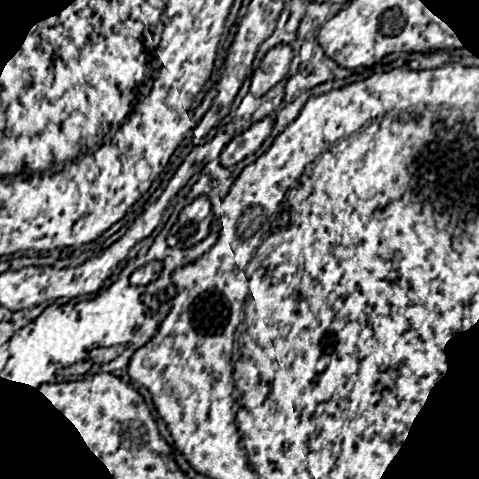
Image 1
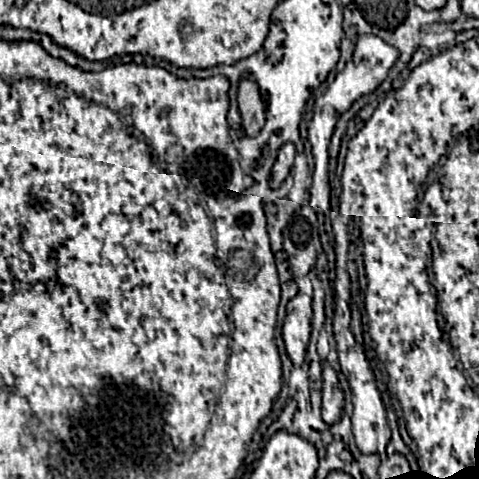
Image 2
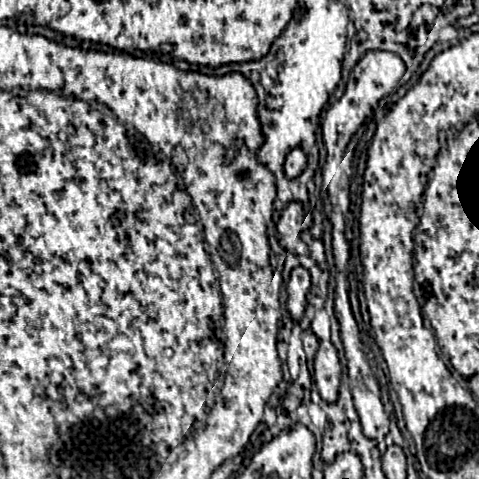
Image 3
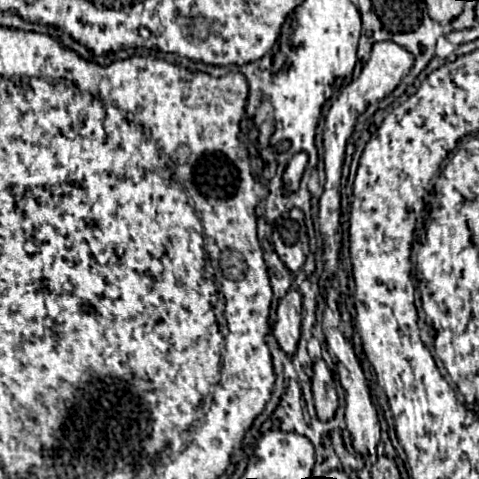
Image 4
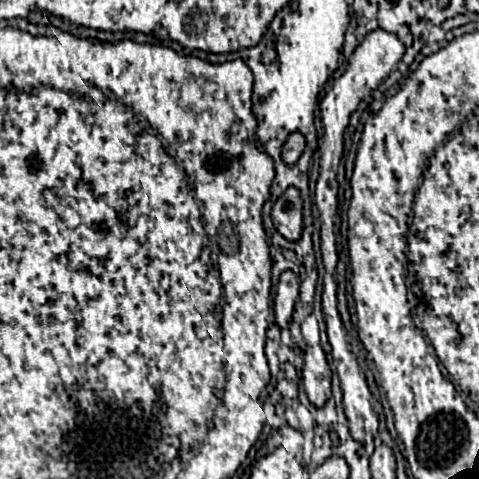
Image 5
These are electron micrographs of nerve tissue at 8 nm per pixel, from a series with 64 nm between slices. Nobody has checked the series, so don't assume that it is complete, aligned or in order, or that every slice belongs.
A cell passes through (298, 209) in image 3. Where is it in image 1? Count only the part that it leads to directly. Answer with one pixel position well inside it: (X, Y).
(193, 224)

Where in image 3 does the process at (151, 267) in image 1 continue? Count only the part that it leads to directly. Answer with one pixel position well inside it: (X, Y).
(296, 163)

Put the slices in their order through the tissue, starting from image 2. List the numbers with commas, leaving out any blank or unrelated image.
2, 4, 1, 5, 3

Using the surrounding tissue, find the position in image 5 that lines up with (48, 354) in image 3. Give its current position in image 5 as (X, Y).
(58, 353)

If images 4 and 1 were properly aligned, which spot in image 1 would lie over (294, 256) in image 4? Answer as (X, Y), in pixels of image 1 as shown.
(204, 205)

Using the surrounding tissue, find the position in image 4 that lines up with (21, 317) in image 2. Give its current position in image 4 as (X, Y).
(5, 312)

